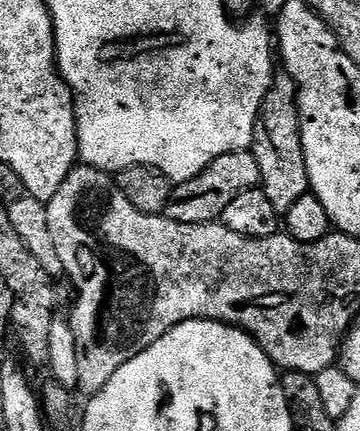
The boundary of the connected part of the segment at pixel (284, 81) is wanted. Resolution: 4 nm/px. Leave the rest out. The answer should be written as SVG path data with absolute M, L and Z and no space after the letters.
M287 72L277 73L272 78L264 103L260 105L258 138L259 141L264 141L264 146L253 145L251 152L258 160L259 189L266 192L270 205L274 207L274 212L283 216L299 197L309 193L310 190L306 172L306 156L302 148L300 105L296 103L296 85Z

